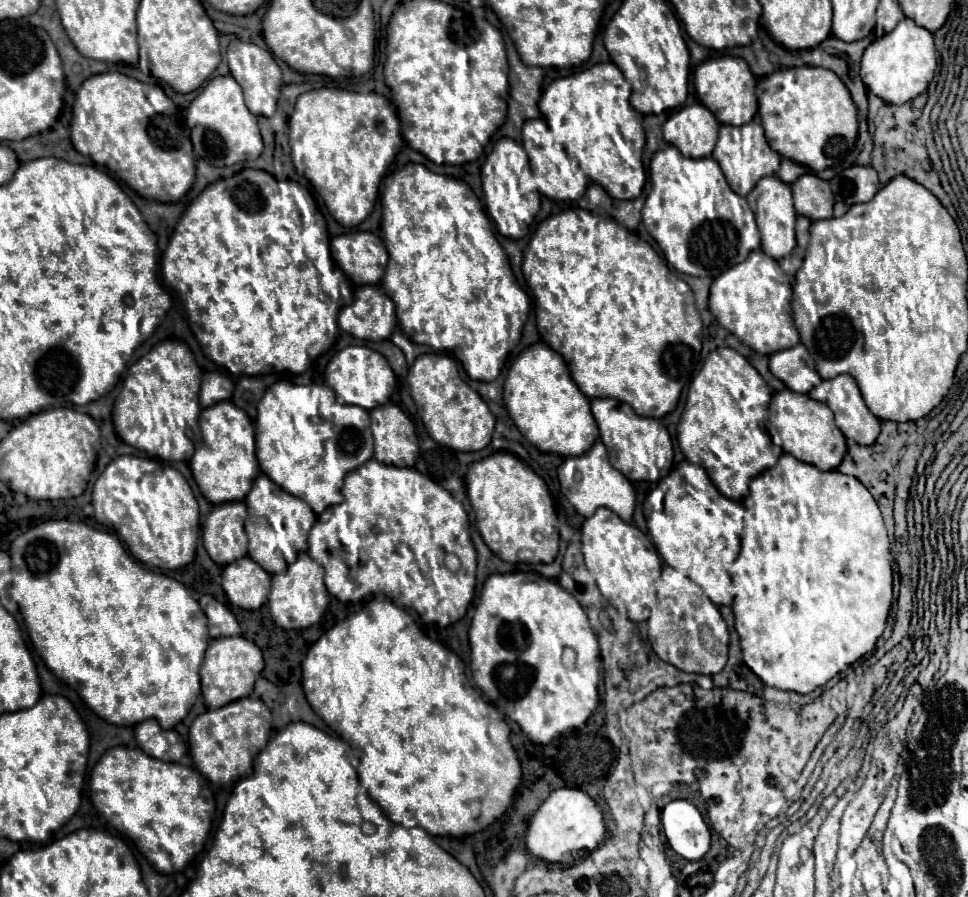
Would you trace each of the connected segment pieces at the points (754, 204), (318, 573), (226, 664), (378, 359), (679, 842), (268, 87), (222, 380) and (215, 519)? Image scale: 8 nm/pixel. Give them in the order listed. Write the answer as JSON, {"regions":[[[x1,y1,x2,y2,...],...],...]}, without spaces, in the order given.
{"regions":[[[765,176,765,180,757,182,757,188,753,188,753,192,749,192,747,196,749,206,753,208,759,232,761,232,761,250,779,260,791,254,791,250,795,248,795,208,793,208,793,196,791,196,791,186,781,182,777,176]],[[299,554,299,558,288,565,285,572,273,574,271,593,269,594,269,611,275,624,285,630,301,630,317,624,329,606,329,592,323,584,323,568,309,556]],[[243,636,215,638,209,642,205,660,201,666,203,668,199,670,199,674,201,674,201,690,205,704,209,708,221,708,233,700,253,694,253,684,264,669,264,659,261,656,261,650]],[[347,346,337,352,325,370,325,382,337,394,341,404,355,404,365,410,381,406,389,400,391,390,395,388,395,374,389,362,375,350,367,346]],[[673,800,661,810,661,824,669,846,685,860,701,860,711,842,711,832,701,812,687,800]],[[233,40,227,46,227,60,229,60,229,70,231,76,237,80,237,84,243,88,245,94,245,104,247,108,255,114,255,116,273,116,275,114,275,106,279,100,279,88,283,84,281,78,281,68,275,62,275,58,271,56,269,50,263,50,251,42,241,42,241,40]],[[207,372,201,382,199,404,201,404,201,408,207,408,221,400,229,400,231,394,233,394,233,380,227,374]],[[227,502,219,504,211,510,211,514,203,522,203,544,207,554,217,564,231,564,233,560,239,560,247,554,247,534,245,534,245,518,247,518,247,506,243,502]]]}

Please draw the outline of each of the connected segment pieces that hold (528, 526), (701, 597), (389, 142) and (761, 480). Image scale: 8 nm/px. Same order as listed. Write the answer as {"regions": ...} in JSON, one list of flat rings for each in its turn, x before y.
{"regions":[[[509,452,473,462,467,472,467,496,475,510,475,526,483,542,505,562,551,564,559,552,557,516,543,478]],[[661,558,663,574,655,584,655,600,650,606,650,616,646,621,651,648,663,660,673,664,683,672,695,674,719,674,727,664,729,630,719,614,719,608,707,598,707,594,693,584,687,576,665,564]],[[321,88,297,98,295,112,289,118,289,146,297,174,305,176,313,190,323,198,329,214,345,228,361,224,373,210,379,184,403,144,395,106,381,94,347,92,339,88]],[[783,454,779,462,765,470,757,480,750,484,750,493,745,500,739,502,745,508,743,514,743,530,741,530,741,548,737,558,729,564,729,576,733,578,735,597,731,606,735,614,735,630,739,634,741,650,743,650,743,662,771,688,789,690,797,694,809,694,819,686,825,686,833,676,837,676,841,670,855,664,861,656,869,654,875,648,875,642,885,632,885,622,891,610,893,600,893,556,889,550,889,538,883,524,883,516,879,512,879,506,875,498,869,494,869,490,853,476,845,476,837,470,821,472,819,468,799,462,797,458]]]}

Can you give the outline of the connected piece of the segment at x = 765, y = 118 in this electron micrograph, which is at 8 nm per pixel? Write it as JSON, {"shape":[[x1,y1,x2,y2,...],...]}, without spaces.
{"shape":[[779,68,759,80,757,98,765,138,777,154,819,172,837,166,853,150,857,138,857,106,845,84,827,68]]}

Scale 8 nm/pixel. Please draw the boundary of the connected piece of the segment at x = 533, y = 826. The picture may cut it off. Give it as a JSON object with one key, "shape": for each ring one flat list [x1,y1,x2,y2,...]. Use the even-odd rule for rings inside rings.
{"shape":[[559,788,531,816,525,830,525,846,529,854,555,864,569,864,569,854,575,850,595,850,605,838,605,820,601,808,591,796,579,788]]}

